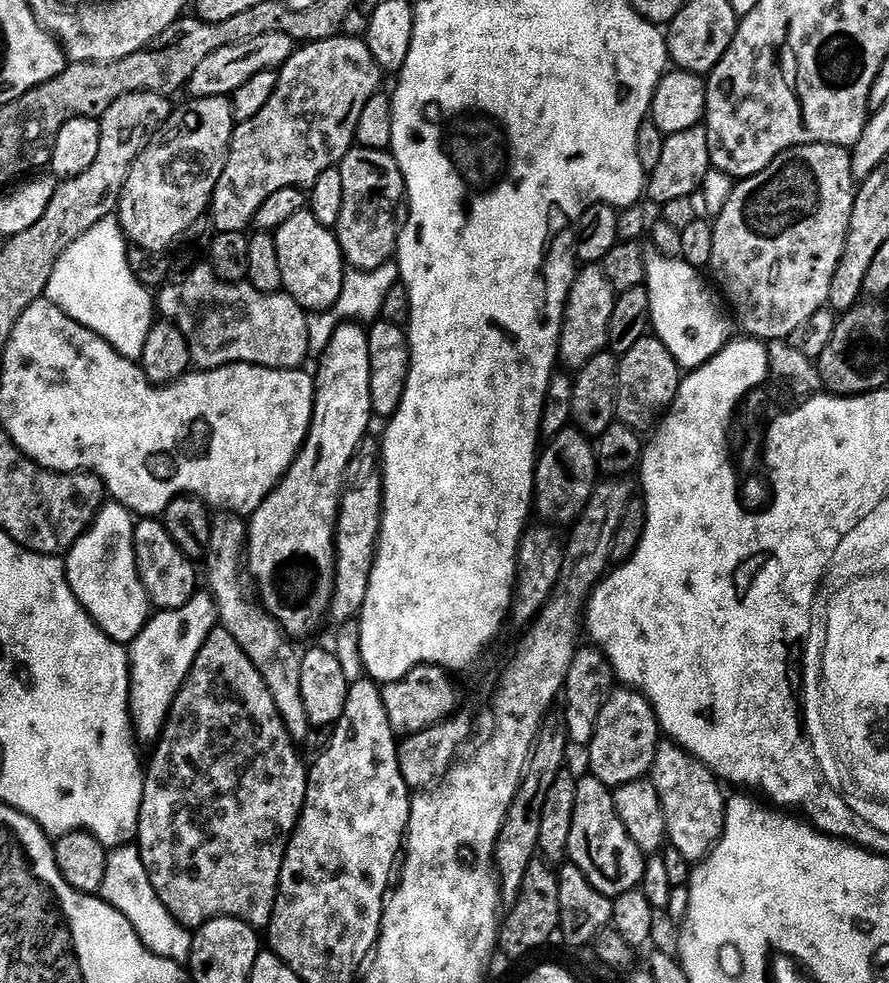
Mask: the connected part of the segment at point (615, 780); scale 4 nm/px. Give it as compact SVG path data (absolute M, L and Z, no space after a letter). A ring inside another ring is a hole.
M630 690L623 700L618 718L614 724L603 733L602 740L591 741L588 744L590 752L589 769L591 775L594 775L607 784L609 788L615 790L624 784L634 784L645 779L644 776L656 764L656 751L660 748L660 724L656 721L658 717L657 709L651 700L641 694L639 691Z

